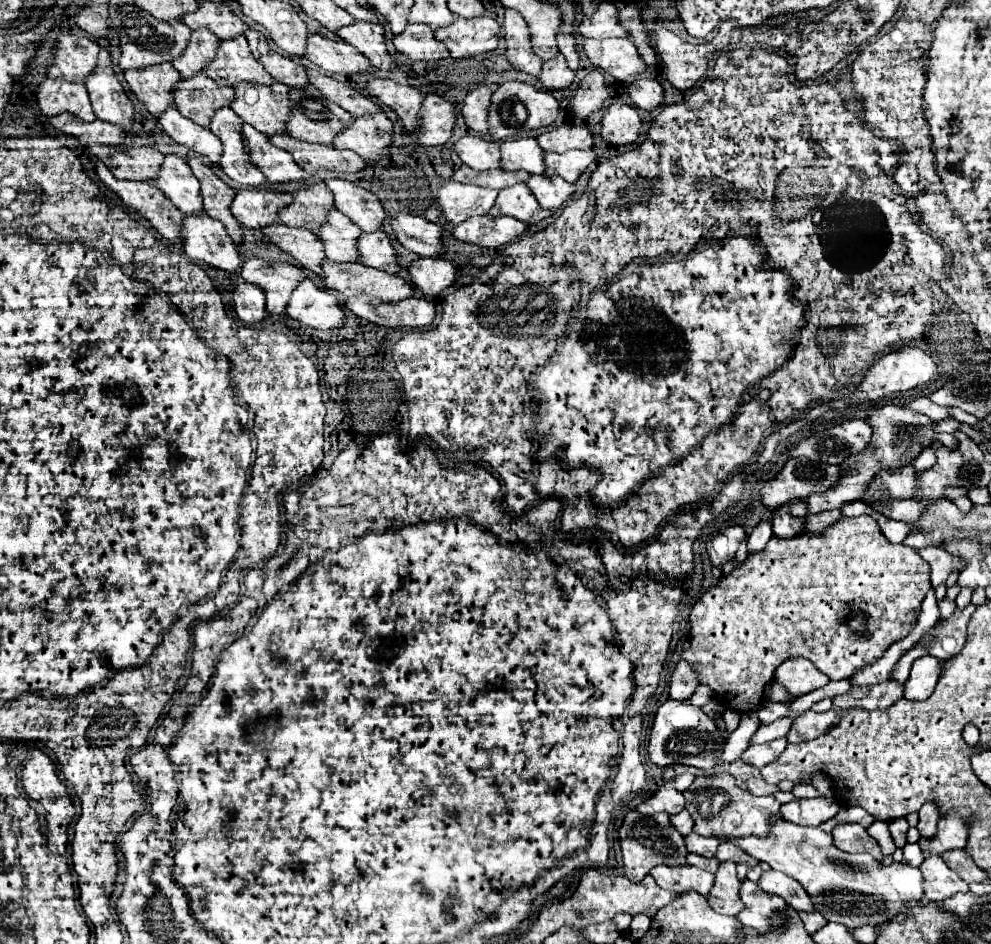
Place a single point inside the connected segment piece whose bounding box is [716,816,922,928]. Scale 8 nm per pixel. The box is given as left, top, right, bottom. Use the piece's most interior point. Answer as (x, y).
(854, 890)

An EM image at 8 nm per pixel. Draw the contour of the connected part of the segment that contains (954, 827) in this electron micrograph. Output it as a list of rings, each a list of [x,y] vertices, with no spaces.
[[[958,816],[940,818],[936,838],[920,840],[920,848],[926,858],[932,854],[944,854],[950,848],[964,848],[966,846],[966,832],[968,832],[968,828],[962,820],[958,820]]]

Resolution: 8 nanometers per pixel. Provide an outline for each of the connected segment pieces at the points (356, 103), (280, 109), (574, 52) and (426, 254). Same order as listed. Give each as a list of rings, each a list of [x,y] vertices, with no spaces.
[[[310,68],[308,78],[310,78],[310,84],[314,84],[324,98],[338,104],[352,116],[366,116],[366,114],[382,112],[382,108],[372,98],[364,96],[360,90],[354,90],[344,82],[338,82],[338,80],[322,74],[320,70]]]
[[[274,82],[272,86],[238,84],[236,98],[230,106],[246,124],[258,132],[270,136],[286,134],[286,122],[290,120],[290,88]]]
[[[560,32],[560,36],[558,36],[558,46],[560,46],[560,52],[564,54],[564,58],[568,60],[568,66],[570,66],[574,72],[576,72],[576,70],[580,70],[578,40],[576,40],[572,34]]]
[[[396,214],[392,218],[392,230],[398,242],[420,258],[438,258],[446,252],[442,244],[444,228],[440,224],[428,222],[422,216]]]

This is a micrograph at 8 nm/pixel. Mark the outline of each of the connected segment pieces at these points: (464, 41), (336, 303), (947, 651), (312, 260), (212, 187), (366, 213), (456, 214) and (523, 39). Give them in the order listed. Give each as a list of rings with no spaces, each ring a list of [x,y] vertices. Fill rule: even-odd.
[[[458,16],[454,24],[446,28],[438,28],[434,36],[436,40],[442,40],[448,46],[454,58],[464,58],[464,56],[476,56],[476,54],[486,54],[486,52],[496,50],[498,40],[502,38],[502,30],[500,30],[500,24],[490,16],[480,16],[480,18],[460,18]]]
[[[304,280],[290,298],[288,316],[316,330],[338,330],[346,324],[344,304],[338,296],[320,290],[312,280]]]
[[[968,604],[964,610],[956,610],[946,620],[940,620],[934,628],[930,628],[924,636],[930,640],[928,654],[934,654],[938,660],[948,660],[966,644],[966,626],[968,618],[974,612],[974,604]]]
[[[274,224],[274,226],[262,228],[262,232],[280,250],[292,254],[304,268],[308,268],[316,274],[322,274],[322,262],[326,260],[324,244],[310,230],[290,228],[290,226],[284,226],[284,224]]]
[[[190,158],[188,160],[194,176],[200,180],[202,184],[202,196],[204,196],[204,210],[210,218],[214,220],[220,220],[230,238],[234,240],[236,248],[242,244],[244,240],[244,234],[242,234],[242,228],[238,224],[238,220],[234,220],[232,212],[230,212],[230,204],[236,196],[236,190],[232,190],[228,184],[224,184],[206,164],[202,164],[198,158]]]
[[[340,178],[326,180],[326,184],[334,192],[336,208],[346,214],[356,226],[360,226],[364,232],[382,230],[386,218],[384,206],[372,192]]]
[[[448,182],[438,190],[438,206],[442,208],[442,214],[448,218],[448,222],[456,226],[472,216],[488,214],[496,196],[498,190],[494,188]]]
[[[516,10],[504,12],[504,44],[504,54],[514,68],[532,76],[540,76],[544,60],[534,54],[528,24]]]

